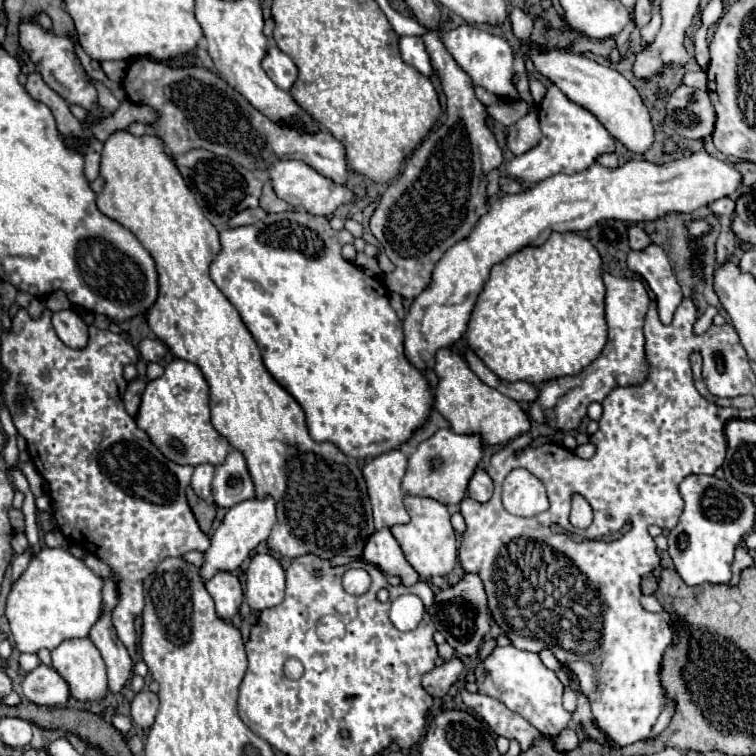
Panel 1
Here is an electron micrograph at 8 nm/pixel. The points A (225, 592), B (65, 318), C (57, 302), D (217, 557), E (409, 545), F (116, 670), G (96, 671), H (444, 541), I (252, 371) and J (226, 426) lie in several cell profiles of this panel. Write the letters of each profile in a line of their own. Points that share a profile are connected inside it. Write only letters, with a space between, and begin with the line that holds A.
A
B
C
D
E H
F
G
I J

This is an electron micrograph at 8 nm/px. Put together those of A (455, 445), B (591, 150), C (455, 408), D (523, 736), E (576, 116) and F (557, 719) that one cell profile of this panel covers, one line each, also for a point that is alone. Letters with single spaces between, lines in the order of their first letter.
A
B E
C
D
F

